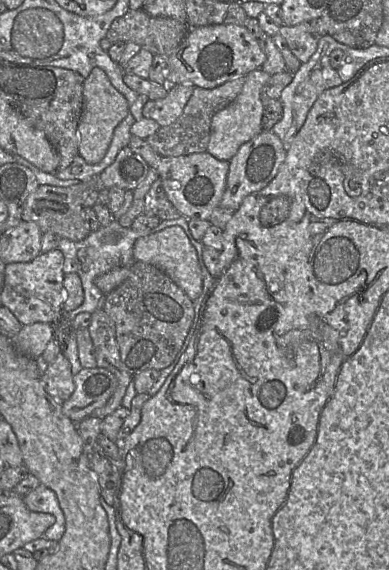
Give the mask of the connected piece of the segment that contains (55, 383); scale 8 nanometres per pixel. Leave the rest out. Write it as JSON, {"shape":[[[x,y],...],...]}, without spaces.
{"shape":[[[63,352],[48,363],[42,374],[42,382],[46,391],[57,401],[66,401],[73,394],[75,383],[72,368]]]}

